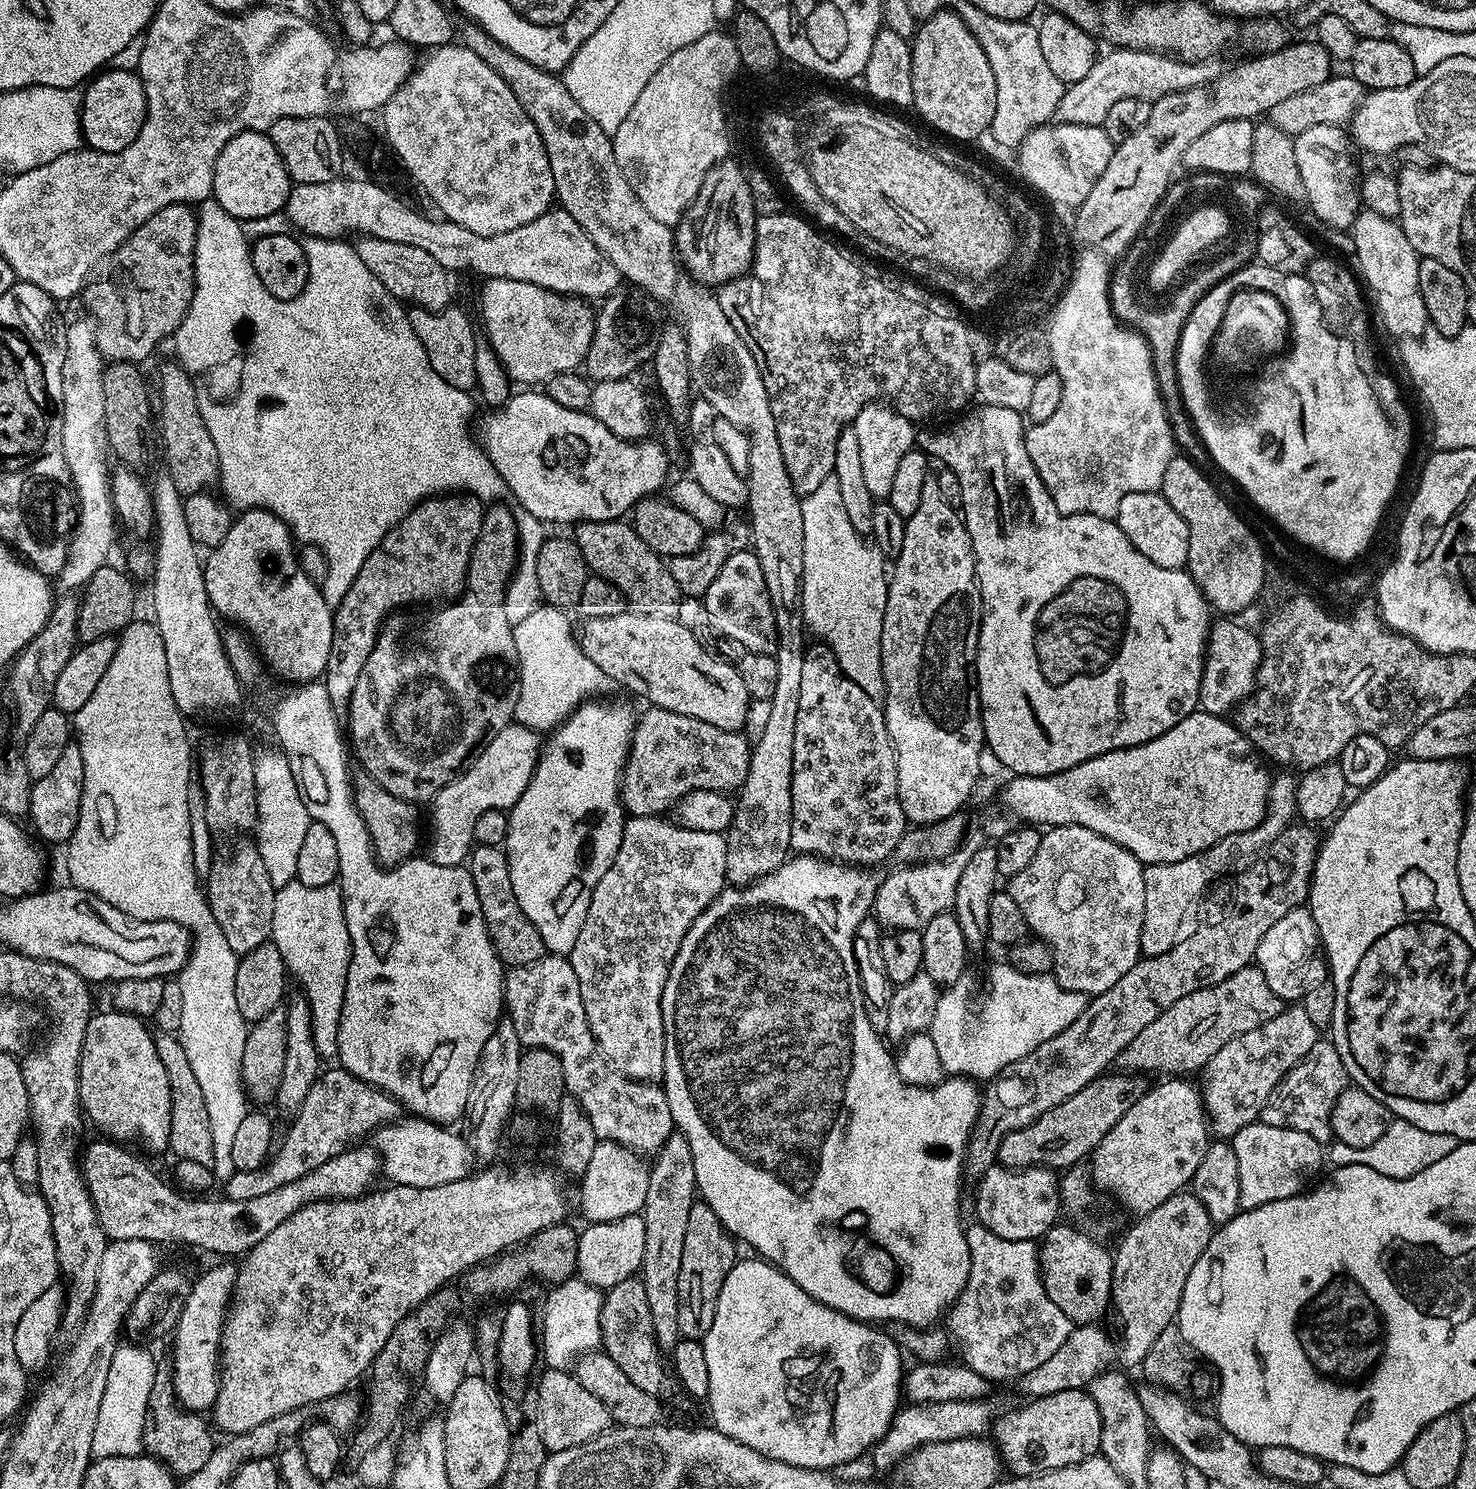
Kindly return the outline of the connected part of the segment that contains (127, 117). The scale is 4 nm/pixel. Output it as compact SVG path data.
M101 71L82 92L80 131L83 143L99 152L126 150L126 146L130 146L130 142L138 138L144 125L147 109L144 84L135 71Z

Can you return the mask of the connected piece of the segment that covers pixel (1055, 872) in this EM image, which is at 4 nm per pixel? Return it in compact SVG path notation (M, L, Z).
M1057 824L1041 835L1034 862L1007 881L1006 891L1022 909L1031 935L1043 940L1052 952L1051 975L1066 990L1083 992L1089 998L1096 996L1110 990L1141 959L1140 931L1146 910L1144 869L1130 850L1110 842L1110 838L1102 838L1086 826Z

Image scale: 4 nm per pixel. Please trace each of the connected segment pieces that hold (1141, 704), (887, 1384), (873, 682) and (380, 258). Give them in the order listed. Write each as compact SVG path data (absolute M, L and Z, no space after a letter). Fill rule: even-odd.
M986 404L973 407L967 414L953 420L956 421L941 432L921 435L918 444L929 457L936 459L937 456L941 460L939 463L958 478L958 486L962 486L962 515L976 559L976 581L980 583L982 615L976 647L976 688L980 691L980 717L987 747L998 756L998 761L1009 773L1017 776L1049 776L1070 766L1078 766L1095 756L1145 744L1178 726L1178 722L1197 711L1199 705L1199 686L1203 678L1205 645L1210 629L1210 605L1199 586L1187 571L1163 568L1150 562L1150 558L1138 551L1113 521L1090 514L1067 516L1060 512L1058 506L1054 506L1034 462L1030 462L1024 441L1026 424L1021 413L1006 410L1006 406Z
M754 1257L750 1260L739 1259L729 1270L726 1280L723 1283L722 1290L719 1291L718 1306L715 1307L714 1323L716 1324L716 1336L712 1336L712 1352L705 1352L706 1354L706 1370L710 1370L710 1390L708 1391L708 1398L706 1407L712 1411L711 1423L714 1427L724 1435L737 1440L739 1443L744 1443L750 1450L756 1451L758 1454L766 1458L776 1459L778 1462L786 1462L792 1466L806 1467L810 1469L833 1470L844 1463L858 1458L859 1455L867 1453L875 1444L880 1441L888 1432L888 1427L891 1426L892 1420L896 1417L896 1413L902 1404L902 1372L900 1376L900 1350L901 1345L891 1340L884 1332L879 1332L879 1327L871 1326L869 1323L858 1320L851 1320L848 1316L843 1316L841 1312L835 1312L833 1308L828 1308L824 1304L819 1304L814 1298L810 1298L804 1291L796 1285L796 1283L787 1276L785 1272L780 1271L775 1264L768 1263L763 1258Z
M835 474L828 476L826 482L821 482L818 490L803 497L800 505L804 531L801 600L807 631L811 635L813 632L817 636L815 639L836 655L838 665L845 675L862 686L870 698L877 702L883 701L884 675L880 639L888 597L885 561L850 522L842 506L842 493Z
M366 236L357 241L354 247L358 258L366 262L370 274L378 278L389 297L397 296L398 299L405 300L405 305L425 308L428 312L440 312L453 303L449 273L445 272L438 262L434 262L434 258L426 254L426 250L398 242L386 242L373 236Z

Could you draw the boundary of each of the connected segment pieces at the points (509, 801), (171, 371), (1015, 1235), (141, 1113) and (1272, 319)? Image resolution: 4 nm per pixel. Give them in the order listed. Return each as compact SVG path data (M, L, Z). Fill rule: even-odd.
M513 722L507 724L500 733L485 746L480 755L463 769L462 774L437 794L432 808L432 852L430 858L438 866L460 866L467 861L473 847L474 822L478 817L486 814L486 810L503 808L510 810L522 798L526 786L532 781L532 775L536 769L536 763L542 755L542 736L534 728L526 724Z
M179 362L164 364L160 368L160 400L158 396L158 428L164 431L164 452L168 455L166 475L174 478L181 496L206 492L219 481L220 463L214 438L206 430L200 417L200 397L188 371Z
M995 1164L979 1179L980 1191L976 1194L976 1212L979 1223L990 1228L999 1237L1011 1241L1038 1240L1053 1227L1061 1211L1059 1177L1053 1169L1007 1169Z
M97 1011L88 1019L86 1034L80 1055L80 1107L87 1119L96 1128L101 1128L105 1137L116 1142L141 1140L154 1151L165 1151L170 1138L170 1082L162 1058L158 1058L155 1035L143 1019L125 1012Z
M1226 286L1226 288L1233 288L1233 290L1235 292L1232 293L1232 295L1230 296L1230 300L1228 302L1228 307L1227 307L1226 313L1225 314L1220 314L1220 317L1222 317L1222 318L1220 320L1220 324L1219 324L1219 328L1218 328L1218 333L1215 334L1214 336L1212 336L1210 344L1207 345L1208 355L1201 356L1201 360L1200 360L1200 364L1199 364L1199 370L1200 370L1200 376L1203 377L1202 383L1204 383L1205 395L1208 396L1209 405L1212 408L1212 411L1216 412L1217 415L1221 415L1222 419L1224 419L1225 421L1226 420L1235 420L1236 422L1242 422L1242 420L1243 419L1247 419L1248 416L1251 415L1251 411L1254 410L1256 392L1258 391L1258 389L1260 389L1260 387L1263 387L1263 385L1266 384L1266 383L1271 383L1271 375L1272 375L1273 372L1275 372L1276 365L1277 365L1277 362L1278 362L1278 360L1275 360L1274 357L1276 357L1278 355L1277 356L1277 358L1278 358L1282 353L1285 353L1289 349L1289 347L1291 348L1291 346L1296 341L1296 335L1293 332L1289 331L1289 329L1290 329L1290 321L1288 319L1287 311L1284 311L1282 308L1280 308L1280 309L1274 308L1274 302L1271 299L1272 296L1271 296L1270 293L1268 293L1268 292L1262 292L1262 291L1258 290L1258 288L1246 289L1246 288L1237 288L1236 286ZM1242 377L1244 377L1244 378L1248 377L1247 380L1246 380L1246 382L1249 385L1249 388L1246 391L1242 388Z

